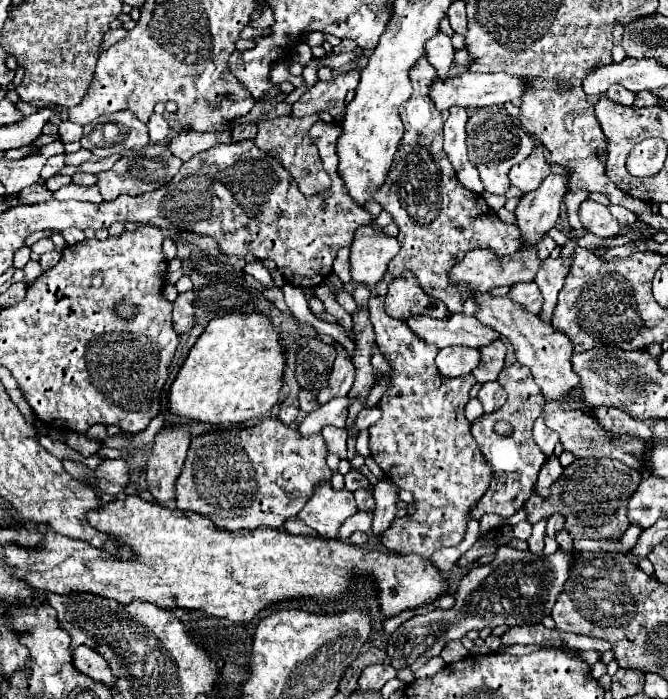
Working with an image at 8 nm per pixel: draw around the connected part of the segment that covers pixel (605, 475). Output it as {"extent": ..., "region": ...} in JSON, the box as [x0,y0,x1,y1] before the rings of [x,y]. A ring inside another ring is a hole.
{"extent":[524,459,642,539],"region":[[[576,459],[552,485],[550,499],[542,499],[538,493],[532,493],[524,509],[528,511],[530,523],[560,511],[566,517],[566,529],[572,539],[620,539],[630,527],[626,519],[626,505],[628,497],[636,491],[640,477],[642,475],[638,471],[616,459]]]}

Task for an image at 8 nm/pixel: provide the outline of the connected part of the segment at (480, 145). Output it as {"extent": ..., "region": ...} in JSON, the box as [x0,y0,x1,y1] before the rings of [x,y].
{"extent":[466,113,534,195],"region":[[[474,113],[468,119],[466,125],[468,131],[468,157],[472,165],[480,171],[480,179],[484,183],[484,191],[492,195],[504,195],[508,191],[508,171],[524,161],[528,153],[534,149],[534,139],[514,125],[514,121],[508,115],[502,113]]]}

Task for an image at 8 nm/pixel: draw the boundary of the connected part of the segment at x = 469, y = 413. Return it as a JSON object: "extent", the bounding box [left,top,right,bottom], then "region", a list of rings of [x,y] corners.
{"extent":[466,399,484,421],"region":[[[470,399],[468,405],[466,405],[466,419],[468,421],[476,421],[482,413],[484,413],[484,409],[482,409],[480,401],[478,399]]]}

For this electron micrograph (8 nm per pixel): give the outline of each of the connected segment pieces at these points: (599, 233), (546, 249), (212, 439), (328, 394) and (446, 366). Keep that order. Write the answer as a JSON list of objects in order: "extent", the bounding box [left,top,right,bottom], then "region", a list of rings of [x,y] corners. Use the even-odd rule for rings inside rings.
[{"extent":[580,199,620,239],"region":[[[590,199],[584,201],[584,207],[580,209],[580,221],[588,233],[594,233],[596,237],[602,237],[602,239],[616,237],[620,233],[620,225],[610,215],[608,207]]]},{"extent":[536,237,556,261],"region":[[[542,237],[542,239],[536,243],[536,247],[538,247],[538,257],[544,261],[546,257],[550,257],[552,249],[556,247],[556,243],[554,243],[554,239],[550,239],[550,237]]]},{"extent":[176,417,332,531],"region":[[[266,417],[262,423],[256,423],[252,427],[230,427],[230,429],[226,429],[226,427],[214,427],[214,435],[200,435],[200,437],[194,437],[192,443],[190,443],[188,459],[184,461],[184,469],[182,469],[182,473],[180,473],[180,477],[176,481],[176,503],[178,503],[178,509],[180,511],[194,511],[198,515],[210,517],[218,527],[228,529],[228,531],[258,529],[262,525],[266,525],[266,527],[282,527],[286,519],[296,517],[302,511],[302,507],[306,505],[306,501],[312,497],[312,491],[316,489],[316,485],[330,483],[332,471],[326,465],[326,455],[328,455],[328,449],[326,449],[326,443],[324,443],[324,439],[322,439],[320,433],[312,435],[312,437],[304,437],[294,427],[284,425],[278,417]]]},{"extent":[318,341,356,405],"region":[[[338,341],[334,343],[334,347],[338,351],[338,357],[334,361],[334,369],[332,369],[332,375],[330,375],[330,387],[322,389],[318,393],[318,401],[322,405],[328,403],[332,397],[344,397],[350,391],[352,383],[354,383],[354,371],[356,371],[356,367],[354,367],[350,355],[346,353],[346,349]]]},{"extent":[436,345,480,377],"region":[[[452,345],[440,349],[436,357],[436,365],[444,377],[458,377],[472,373],[480,363],[480,351],[466,345]]]}]

